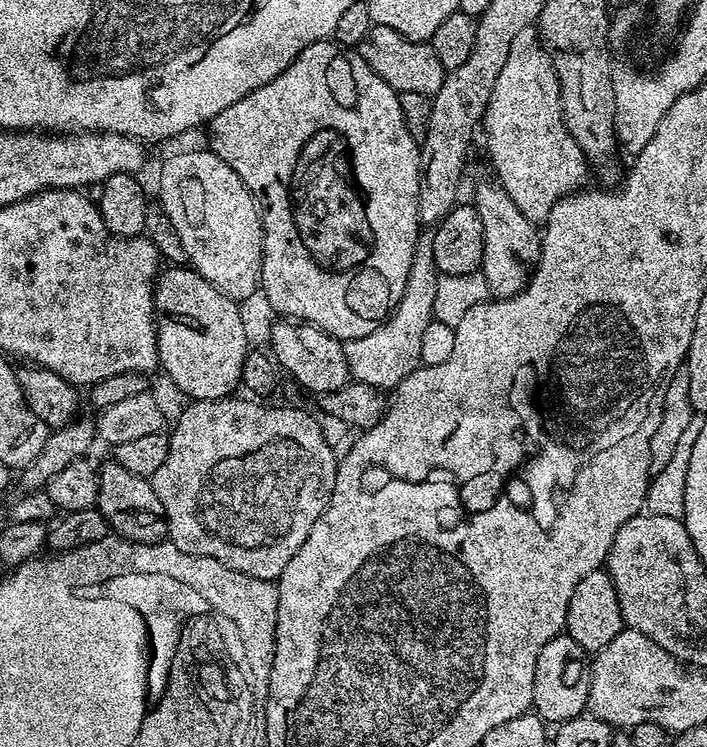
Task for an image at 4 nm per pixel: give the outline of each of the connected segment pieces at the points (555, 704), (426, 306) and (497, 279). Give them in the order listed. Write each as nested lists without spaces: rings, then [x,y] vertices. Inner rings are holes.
[[[567,634],[550,638],[550,642],[542,646],[542,654],[538,654],[538,666],[534,666],[532,708],[535,715],[552,726],[565,724],[575,716],[585,715],[591,681],[589,653],[578,646],[576,639]]]
[[[433,231],[422,232],[414,250],[414,262],[410,262],[410,278],[406,282],[404,296],[398,302],[391,316],[370,334],[362,338],[343,341],[346,362],[350,366],[356,364],[380,364],[381,389],[388,390],[401,384],[415,368],[421,367],[420,350],[422,333],[433,320],[434,296],[437,293],[438,273],[434,262]]]
[[[495,179],[484,180],[477,186],[474,206],[478,210],[478,218],[482,218],[481,272],[485,276],[488,293],[493,299],[508,299],[528,284],[532,269],[540,258],[541,233]]]

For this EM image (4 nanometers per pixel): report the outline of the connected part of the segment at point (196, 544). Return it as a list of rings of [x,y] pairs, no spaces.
[[[255,399],[236,400],[193,400],[185,403],[180,417],[176,420],[172,432],[168,436],[168,453],[166,462],[158,466],[156,473],[151,476],[152,489],[158,494],[158,502],[162,502],[162,510],[166,514],[168,523],[168,540],[175,548],[186,554],[198,554],[206,558],[214,558],[222,562],[222,566],[230,566],[230,570],[238,570],[242,574],[250,574],[250,578],[262,578],[273,582],[279,581],[282,570],[286,570],[286,562],[298,554],[302,542],[306,542],[306,534],[310,534],[310,526],[318,522],[320,515],[332,497],[334,478],[336,477],[337,453],[332,453],[324,432],[320,429],[315,418],[300,408],[267,408],[267,403],[257,402]]]

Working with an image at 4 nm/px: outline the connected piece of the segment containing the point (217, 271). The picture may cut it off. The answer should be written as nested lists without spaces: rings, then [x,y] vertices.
[[[210,150],[204,152],[180,152],[177,156],[167,157],[162,166],[162,188],[158,204],[169,216],[174,230],[181,242],[179,247],[188,255],[187,263],[210,286],[222,290],[237,302],[245,302],[252,295],[257,295],[260,288],[260,271],[264,257],[264,225],[260,223],[260,209],[252,196],[252,191]]]

